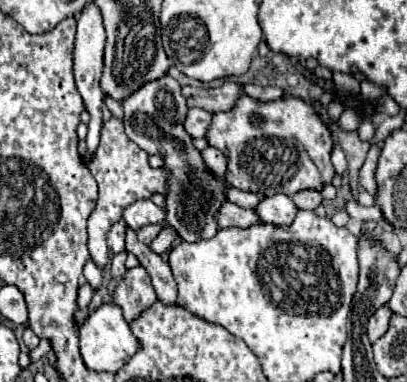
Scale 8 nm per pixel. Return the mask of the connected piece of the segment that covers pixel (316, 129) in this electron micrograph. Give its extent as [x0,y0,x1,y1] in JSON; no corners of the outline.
[206,94,336,196]

